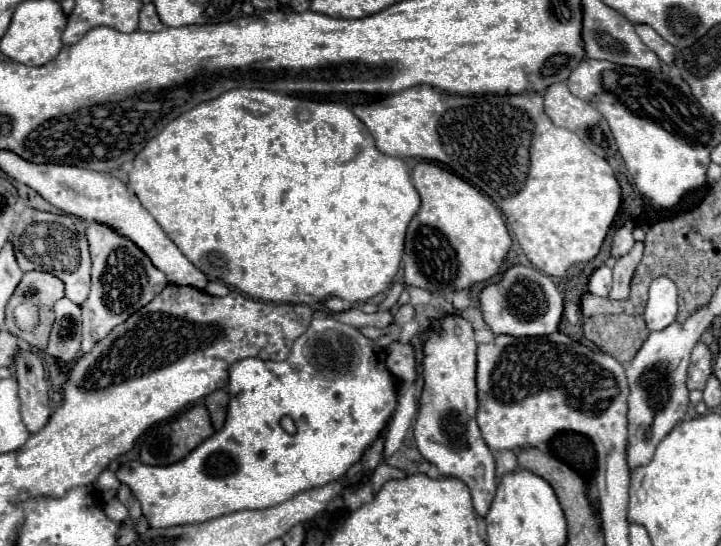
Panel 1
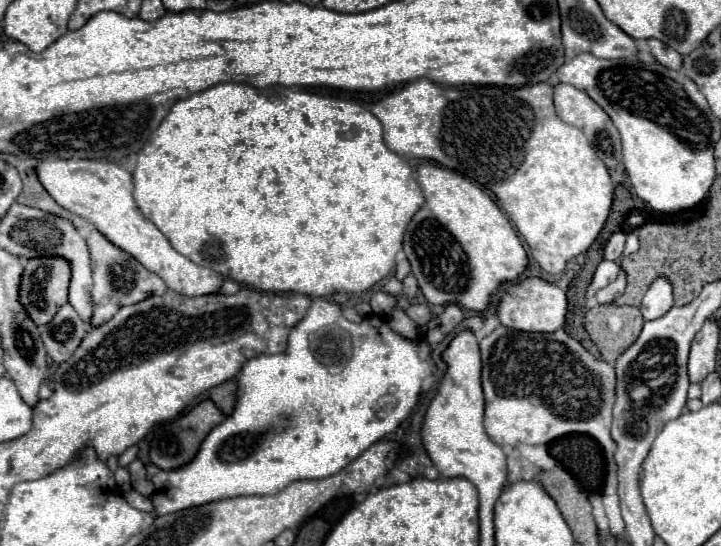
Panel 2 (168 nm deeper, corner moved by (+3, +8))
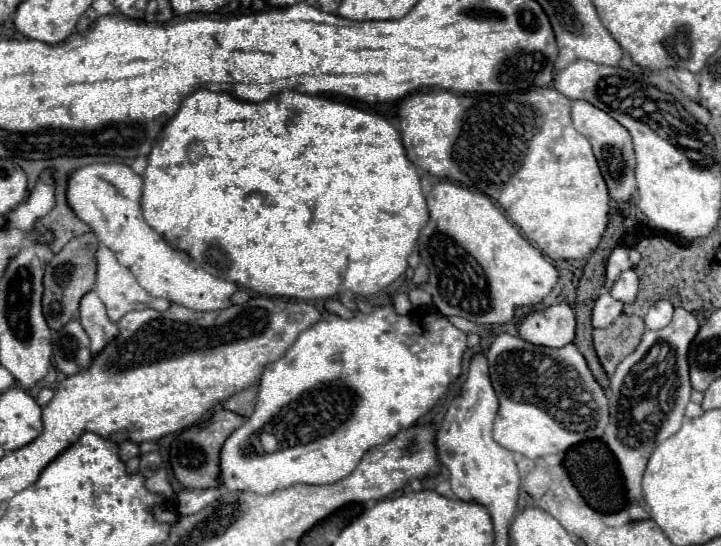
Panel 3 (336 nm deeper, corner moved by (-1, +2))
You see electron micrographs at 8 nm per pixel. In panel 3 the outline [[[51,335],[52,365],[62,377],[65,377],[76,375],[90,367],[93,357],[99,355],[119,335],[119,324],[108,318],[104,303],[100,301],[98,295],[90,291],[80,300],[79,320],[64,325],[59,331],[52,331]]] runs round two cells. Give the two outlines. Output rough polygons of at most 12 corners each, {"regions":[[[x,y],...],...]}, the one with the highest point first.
{"regions":[[[93,291],[80,300],[79,322],[93,357],[119,335]],[[79,320],[52,331],[52,365],[65,376],[92,363]]]}

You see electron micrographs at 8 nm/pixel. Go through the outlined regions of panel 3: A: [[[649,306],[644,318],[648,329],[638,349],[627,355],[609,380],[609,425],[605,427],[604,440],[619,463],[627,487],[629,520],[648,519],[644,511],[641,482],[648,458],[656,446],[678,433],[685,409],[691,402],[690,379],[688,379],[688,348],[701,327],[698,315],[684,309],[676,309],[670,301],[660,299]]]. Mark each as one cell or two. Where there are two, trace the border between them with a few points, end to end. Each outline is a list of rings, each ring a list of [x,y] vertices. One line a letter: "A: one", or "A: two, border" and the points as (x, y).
A: two, border (675, 308), (669, 322), (665, 326), (652, 331)

